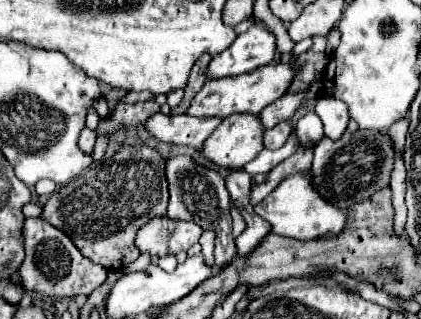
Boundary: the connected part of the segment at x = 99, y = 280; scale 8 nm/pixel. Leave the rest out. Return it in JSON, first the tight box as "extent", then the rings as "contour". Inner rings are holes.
{"extent":[19,218,107,296],"contour":[[[25,218],[21,228],[25,240],[25,260],[19,266],[21,286],[27,292],[39,292],[43,296],[89,296],[107,280],[107,270],[91,264],[75,244],[55,226],[47,224],[43,218]]]}

